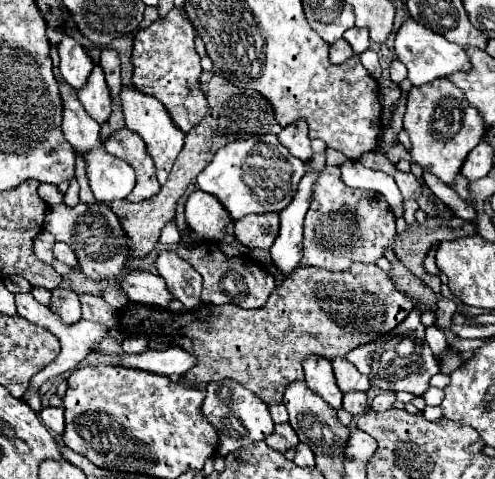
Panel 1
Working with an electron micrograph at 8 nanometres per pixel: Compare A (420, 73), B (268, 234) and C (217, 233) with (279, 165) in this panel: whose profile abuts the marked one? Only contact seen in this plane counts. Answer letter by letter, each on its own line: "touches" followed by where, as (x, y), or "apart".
A: apart
B: touches (256, 213)
C: touches (220, 201)

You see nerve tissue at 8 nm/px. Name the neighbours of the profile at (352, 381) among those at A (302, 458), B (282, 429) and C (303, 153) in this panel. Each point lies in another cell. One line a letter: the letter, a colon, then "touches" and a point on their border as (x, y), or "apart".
A: apart
B: apart
C: apart

